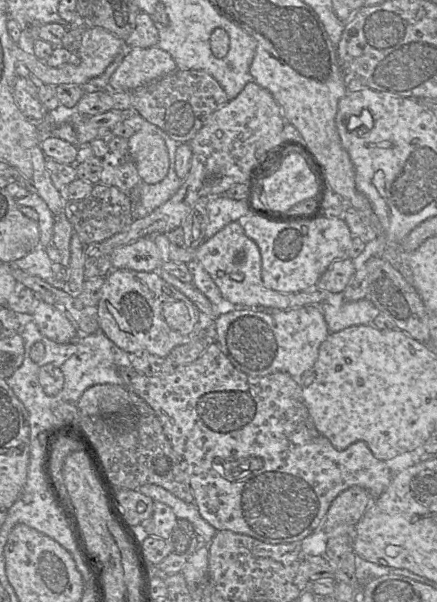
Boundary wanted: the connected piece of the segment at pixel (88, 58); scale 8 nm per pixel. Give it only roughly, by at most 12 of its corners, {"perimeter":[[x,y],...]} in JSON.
{"perimeter":[[87,27],[80,64],[49,67],[18,47],[16,58],[44,84],[84,88],[127,50],[102,27]]}

